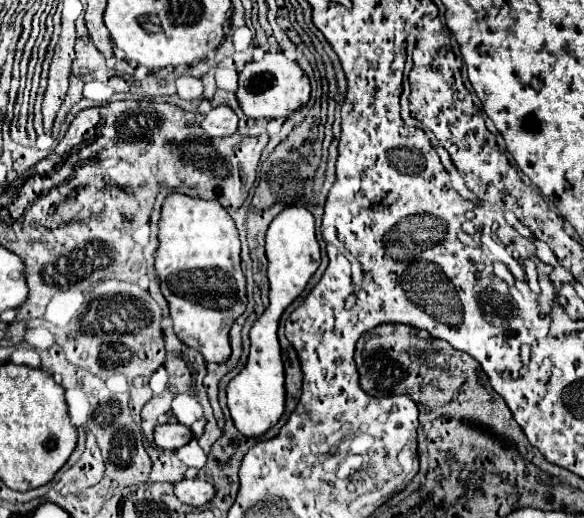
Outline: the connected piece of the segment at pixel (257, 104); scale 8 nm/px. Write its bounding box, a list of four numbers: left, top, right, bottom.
[236,53,310,119]

